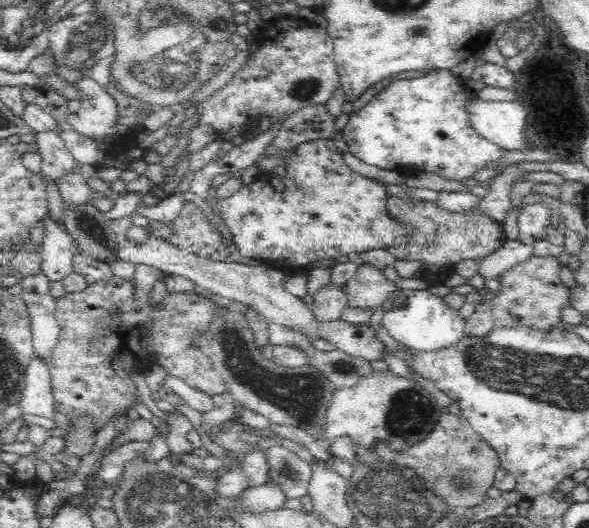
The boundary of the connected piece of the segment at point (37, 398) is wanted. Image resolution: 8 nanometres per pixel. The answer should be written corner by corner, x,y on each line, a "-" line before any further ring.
34,359
26,371
25,386
18,401
22,417
39,416
53,422
59,413
54,409
54,398
51,392
51,378
46,363

